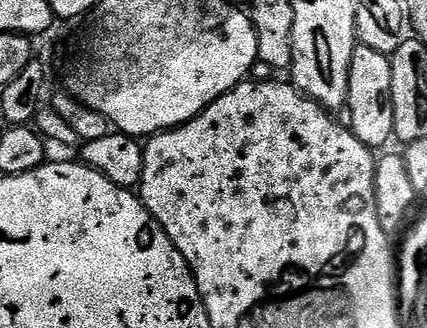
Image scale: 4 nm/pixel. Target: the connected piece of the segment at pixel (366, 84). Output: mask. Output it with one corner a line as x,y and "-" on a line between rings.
358,44
352,52
352,64
348,72
348,96
345,109
350,110
349,128
359,140
375,152
386,148
381,146
395,141
390,59
391,55
381,54
374,48

